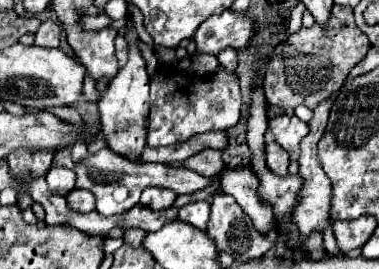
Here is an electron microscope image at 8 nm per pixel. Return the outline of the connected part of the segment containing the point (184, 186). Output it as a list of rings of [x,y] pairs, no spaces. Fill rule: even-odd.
[[[103,148],[95,154],[87,154],[77,166],[75,166],[75,174],[77,174],[77,184],[75,188],[87,188],[95,194],[97,198],[97,212],[111,216],[111,214],[123,214],[123,210],[131,210],[131,206],[139,204],[139,196],[145,188],[149,186],[159,186],[159,188],[171,188],[177,194],[193,194],[197,190],[203,190],[207,186],[213,184],[213,178],[195,174],[189,168],[173,168],[167,164],[135,164],[129,162],[121,156],[117,156],[115,152],[111,152],[109,148]],[[117,188],[125,188],[127,196],[123,200],[115,198],[115,190]]]

